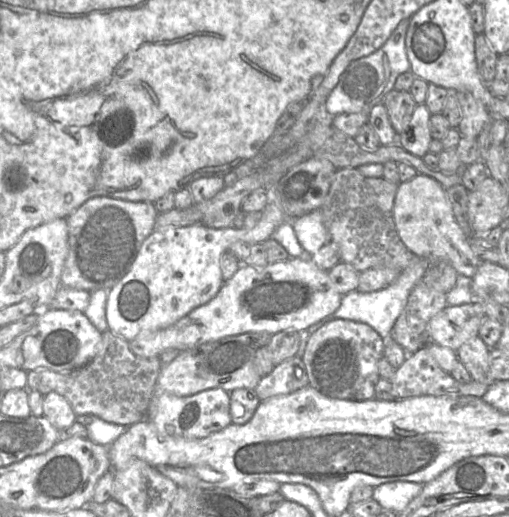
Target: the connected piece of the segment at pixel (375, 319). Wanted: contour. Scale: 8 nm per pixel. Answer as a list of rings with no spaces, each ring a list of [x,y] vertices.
[[[415,255],[415,262],[403,270],[394,283],[382,290],[374,292],[362,293],[358,290],[354,290],[343,295],[341,305],[334,313],[312,324],[306,331],[312,334],[332,320],[345,319],[370,325],[385,340],[392,338],[393,327],[404,310],[411,291],[422,282],[422,278],[428,267],[429,260],[422,259]]]

